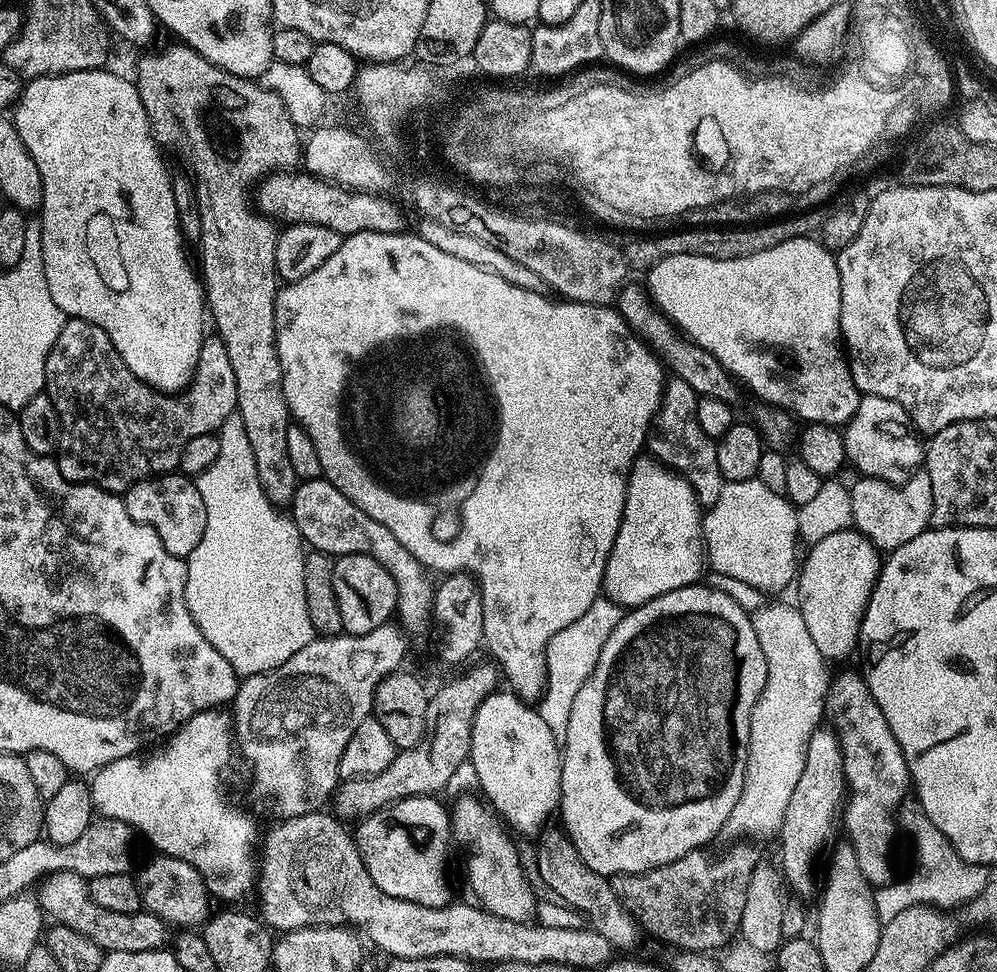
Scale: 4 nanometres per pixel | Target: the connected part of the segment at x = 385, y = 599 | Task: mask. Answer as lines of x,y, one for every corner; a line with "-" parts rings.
346,554
335,557
332,565
334,598
338,598
338,614
342,614
344,632
350,636
370,634
378,626
389,623
396,610
394,578
374,558
366,554

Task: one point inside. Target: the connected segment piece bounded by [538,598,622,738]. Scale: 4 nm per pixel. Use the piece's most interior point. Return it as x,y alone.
571,657

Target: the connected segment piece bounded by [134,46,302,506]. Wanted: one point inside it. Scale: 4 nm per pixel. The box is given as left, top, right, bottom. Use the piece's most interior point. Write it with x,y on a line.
235,130

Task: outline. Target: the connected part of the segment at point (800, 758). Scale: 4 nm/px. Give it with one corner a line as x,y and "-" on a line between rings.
795,603
768,604
753,611
751,617
768,673
766,686
750,718
744,785
730,818
724,823
722,832
725,837
775,837
779,833
790,794
794,794
794,785
798,778
802,778
806,746
821,725
824,695
830,683
829,665
818,646
814,646
814,638
810,638
810,630
806,630
806,622

